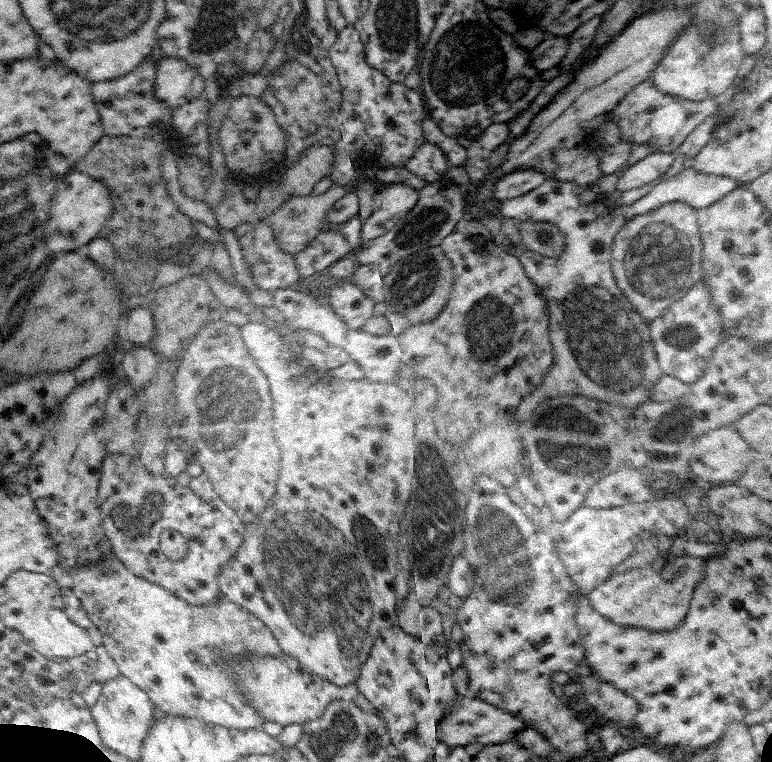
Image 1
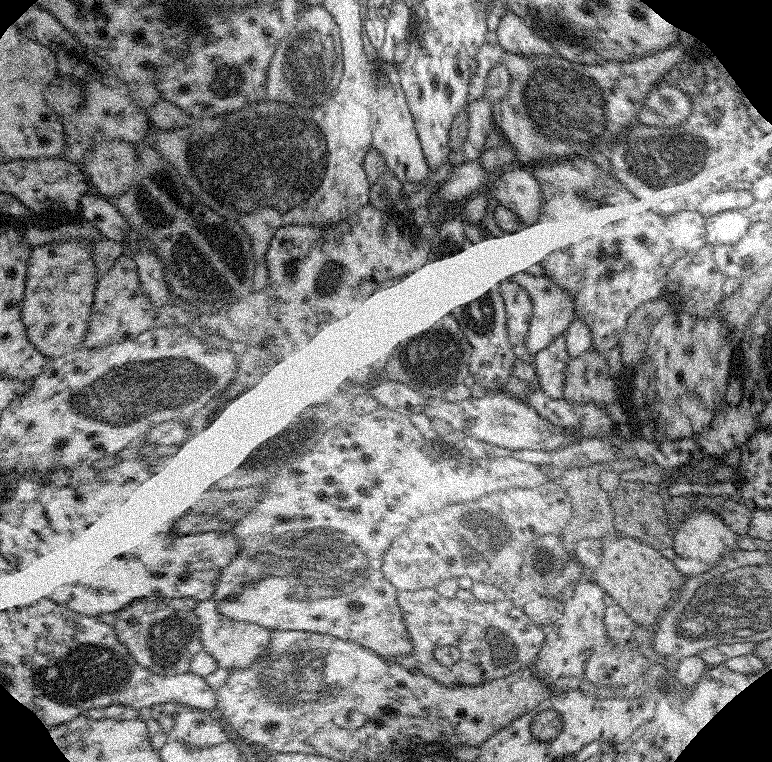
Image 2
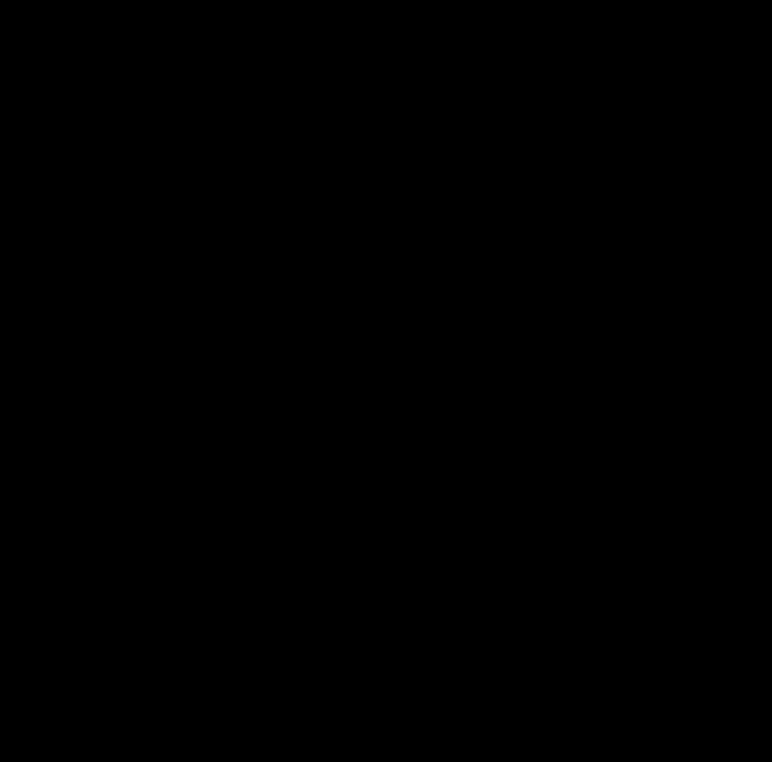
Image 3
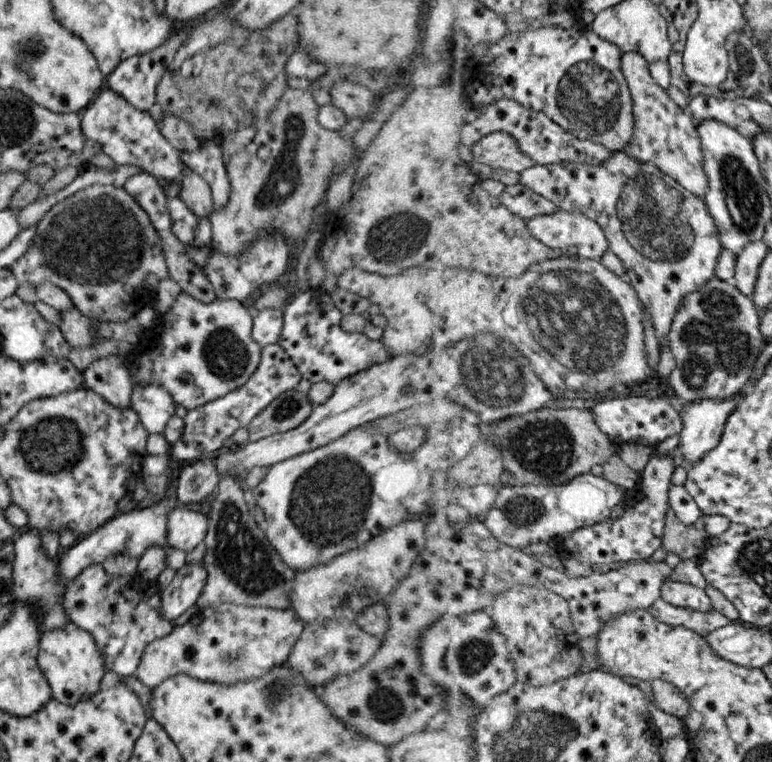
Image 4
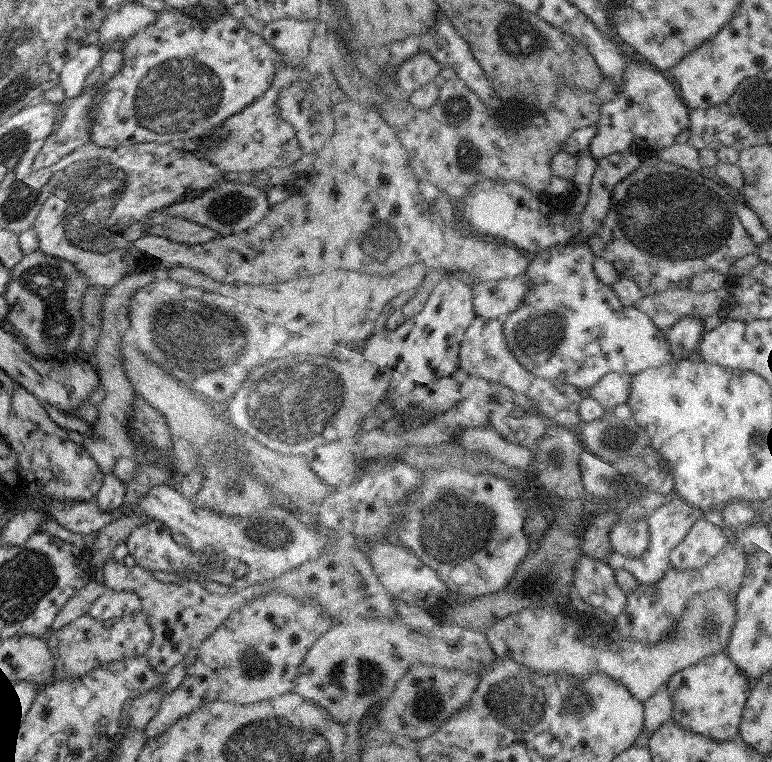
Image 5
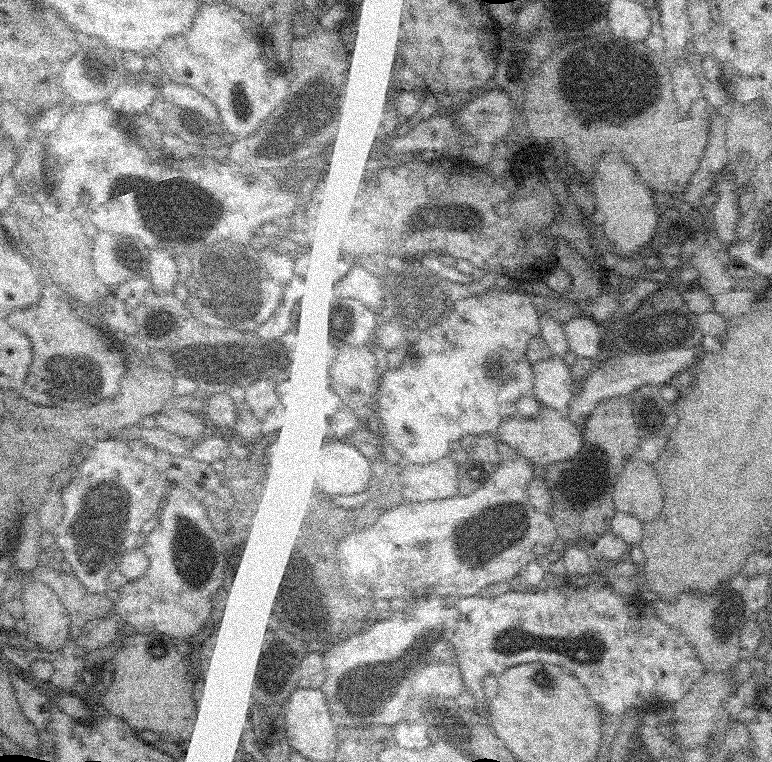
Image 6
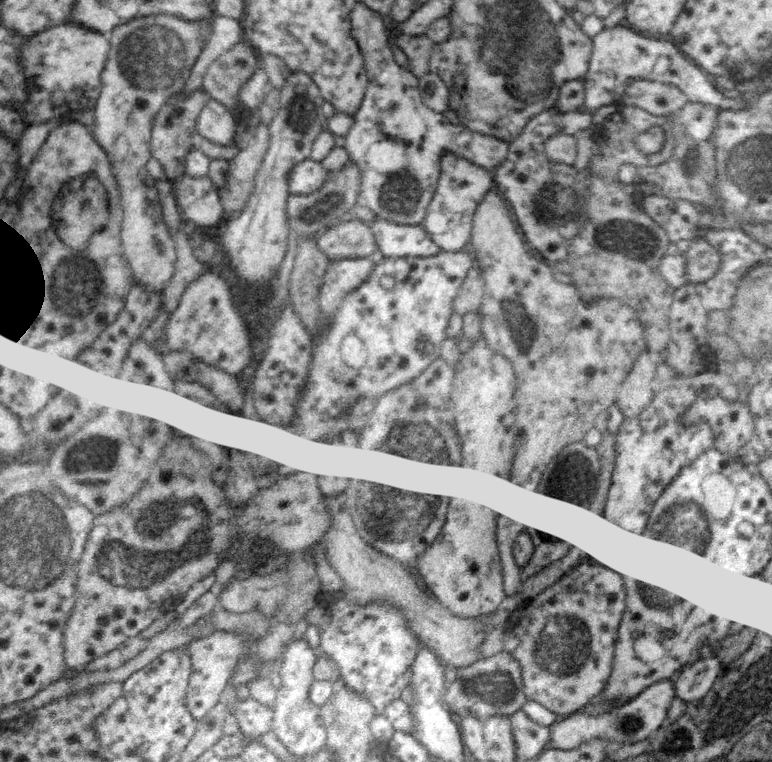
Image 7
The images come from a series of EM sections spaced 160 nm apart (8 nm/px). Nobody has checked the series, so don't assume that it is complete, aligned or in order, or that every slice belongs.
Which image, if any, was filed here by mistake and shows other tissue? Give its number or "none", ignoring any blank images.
6

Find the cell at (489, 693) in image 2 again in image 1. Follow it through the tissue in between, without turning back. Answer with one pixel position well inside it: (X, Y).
(172, 651)

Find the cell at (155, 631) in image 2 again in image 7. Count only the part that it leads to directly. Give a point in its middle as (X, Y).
(493, 687)

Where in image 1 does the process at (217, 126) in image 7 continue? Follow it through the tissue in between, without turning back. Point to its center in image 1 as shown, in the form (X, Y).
(602, 343)

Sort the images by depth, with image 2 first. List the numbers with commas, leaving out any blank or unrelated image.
2, 1, 4, 5, 7

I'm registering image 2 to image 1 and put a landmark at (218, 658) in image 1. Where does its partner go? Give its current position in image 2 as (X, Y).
(319, 682)

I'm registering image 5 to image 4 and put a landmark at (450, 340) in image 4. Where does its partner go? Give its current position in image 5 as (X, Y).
(338, 371)

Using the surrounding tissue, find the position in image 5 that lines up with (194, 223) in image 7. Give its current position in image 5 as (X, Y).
(564, 578)

